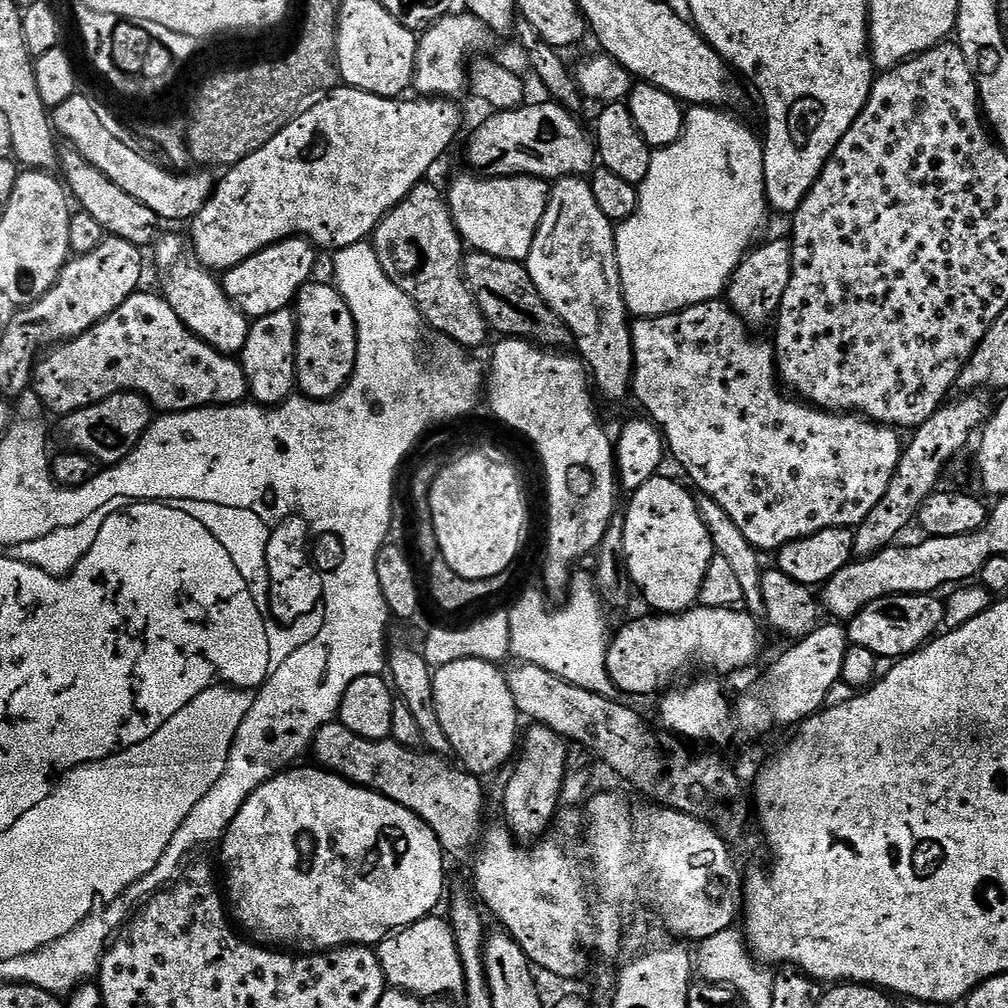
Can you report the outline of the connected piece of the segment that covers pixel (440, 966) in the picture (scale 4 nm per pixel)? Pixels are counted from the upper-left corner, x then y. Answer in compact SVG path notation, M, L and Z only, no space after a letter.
M433 914L425 916L409 928L393 932L378 945L380 965L384 979L393 989L409 993L417 998L440 996L443 992L464 991L462 958L458 958L458 946L447 919Z

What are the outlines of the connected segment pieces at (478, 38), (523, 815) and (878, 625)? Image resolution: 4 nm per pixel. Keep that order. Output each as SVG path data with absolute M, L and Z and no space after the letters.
M449 14L436 21L419 37L416 46L416 79L414 88L421 97L443 96L445 98L459 97L460 91L465 91L468 82L470 48L484 48L490 39L490 33L478 18L471 14L456 16Z
M532 726L529 730L524 753L520 756L520 765L517 766L516 773L513 774L512 781L504 792L504 816L508 819L507 827L521 841L528 842L533 838L543 837L547 833L544 831L551 824L553 827L558 809L561 807L563 780L567 774L569 753L570 748L564 737L559 736L554 730L543 726Z
M907 593L905 596L882 597L870 602L850 619L850 624L856 629L848 632L849 645L866 646L866 650L887 662L912 655L945 627L945 601L939 598L936 594Z

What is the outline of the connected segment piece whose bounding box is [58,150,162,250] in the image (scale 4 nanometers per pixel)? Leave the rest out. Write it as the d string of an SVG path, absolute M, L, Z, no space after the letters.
M68 150L65 156L63 153L59 157L58 168L71 199L75 203L77 200L80 203L77 205L82 211L93 216L107 235L126 238L126 242L134 242L134 246L138 246L141 250L147 249L147 244L148 247L155 245L162 221L158 214L154 214L154 210L150 210L150 206L138 202L138 198L130 198L126 190L114 186L114 182L110 182L110 178L106 178L102 170L90 166L90 162L86 162L86 158L82 158L82 154L78 154L75 150Z

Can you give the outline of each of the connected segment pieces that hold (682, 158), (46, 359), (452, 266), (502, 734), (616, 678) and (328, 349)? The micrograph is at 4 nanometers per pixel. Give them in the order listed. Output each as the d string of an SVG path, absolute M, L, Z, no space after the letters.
M711 106L689 107L684 118L684 129L678 142L653 151L650 174L646 174L646 178L638 185L640 193L634 214L630 214L630 218L621 220L615 225L616 253L618 254L620 281L624 291L624 305L628 307L628 311L633 317L665 316L680 312L683 308L689 308L695 304L707 304L709 300L723 297L734 270L757 243L756 235L763 230L764 223L767 222L768 216L770 217L766 186L764 185L764 146L761 137L757 133L755 136L742 121L735 120L728 112L731 111Z
M138 290L114 314L98 322L86 334L57 343L53 352L45 351L32 372L31 391L38 394L41 405L63 418L74 410L102 402L119 392L136 392L145 396L153 409L161 413L189 412L195 408L211 408L239 404L248 396L246 374L235 355L214 350L184 325L182 318L170 310L163 295Z
M421 182L382 218L370 243L394 282L414 302L429 329L449 336L453 345L465 350L480 348L490 337L490 329L478 302L464 280L466 245L448 208L443 191Z
M464 658L450 664L437 667L434 676L434 702L441 719L442 730L450 740L455 757L462 760L463 769L481 778L494 773L506 763L514 752L518 736L520 715L514 706L507 675L499 665L482 659Z
M693 606L686 612L678 612L675 614L647 614L641 620L632 620L620 633L611 637L608 645L608 653L606 654L606 666L608 667L608 673L610 678L614 682L617 693L623 694L625 692L628 696L652 696L655 692L663 693L665 690L671 689L672 684L676 680L676 676L683 674L687 668L692 668L696 663L709 664L716 672L736 672L739 668L744 668L747 664L752 664L756 660L756 655L760 652L760 647L763 646L764 640L760 637L760 624L761 621L757 617L753 616L747 610L741 610L739 607L734 608L702 608L699 606Z
M309 282L300 289L294 301L296 313L296 386L309 400L330 400L336 397L348 385L352 371L356 365L358 338L354 314L350 314L350 306L346 298L342 298L340 289L328 284Z

